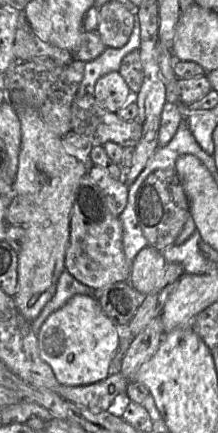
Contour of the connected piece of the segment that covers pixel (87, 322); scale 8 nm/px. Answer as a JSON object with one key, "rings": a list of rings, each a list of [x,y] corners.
{"rings":[[[88,294],[74,295],[64,306],[51,313],[36,336],[41,359],[52,368],[60,384],[69,386],[88,385],[105,379],[119,343],[118,328],[105,315],[95,298]]]}

